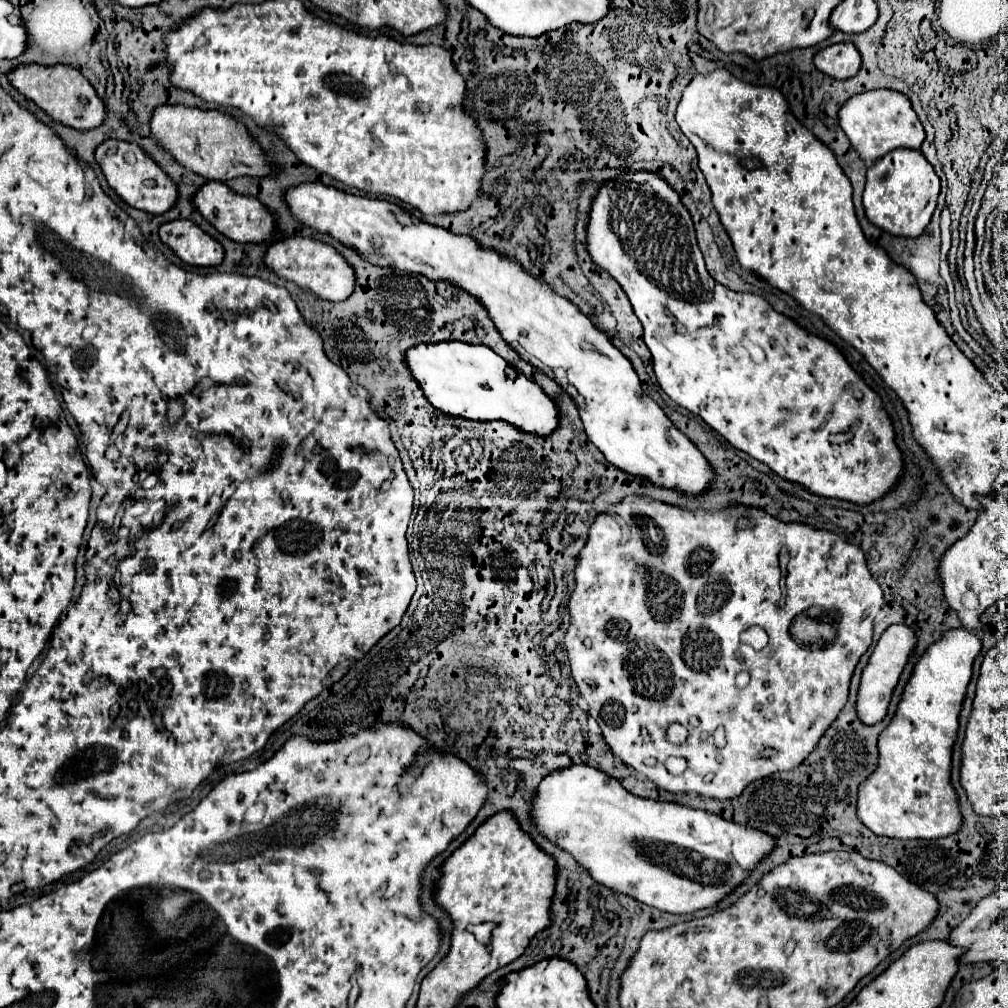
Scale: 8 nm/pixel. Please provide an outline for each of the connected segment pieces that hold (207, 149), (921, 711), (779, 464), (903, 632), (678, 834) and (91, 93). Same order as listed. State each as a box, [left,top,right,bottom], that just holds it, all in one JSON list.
[[150,105,270,181],[858,631,982,839],[586,171,902,505],[856,625,916,725],[530,763,774,913],[8,65,104,129]]

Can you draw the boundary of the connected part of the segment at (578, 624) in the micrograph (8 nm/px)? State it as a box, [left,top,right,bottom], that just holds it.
[566,495,882,799]

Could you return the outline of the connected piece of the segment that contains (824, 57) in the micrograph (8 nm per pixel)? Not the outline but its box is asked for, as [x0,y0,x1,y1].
[814,41,860,79]

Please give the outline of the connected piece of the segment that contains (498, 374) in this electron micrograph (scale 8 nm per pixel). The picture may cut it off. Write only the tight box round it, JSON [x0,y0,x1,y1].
[404,341,558,435]

